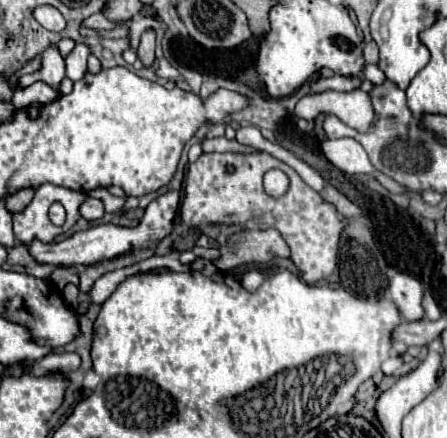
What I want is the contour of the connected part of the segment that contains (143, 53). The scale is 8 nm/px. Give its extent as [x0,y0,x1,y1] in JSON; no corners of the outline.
[137,29,155,67]

